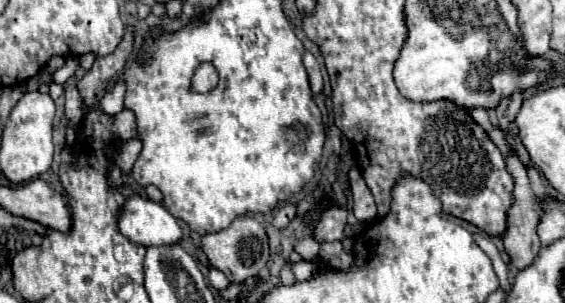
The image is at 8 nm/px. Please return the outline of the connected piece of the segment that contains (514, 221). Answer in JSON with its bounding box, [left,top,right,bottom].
[504,156,540,270]

